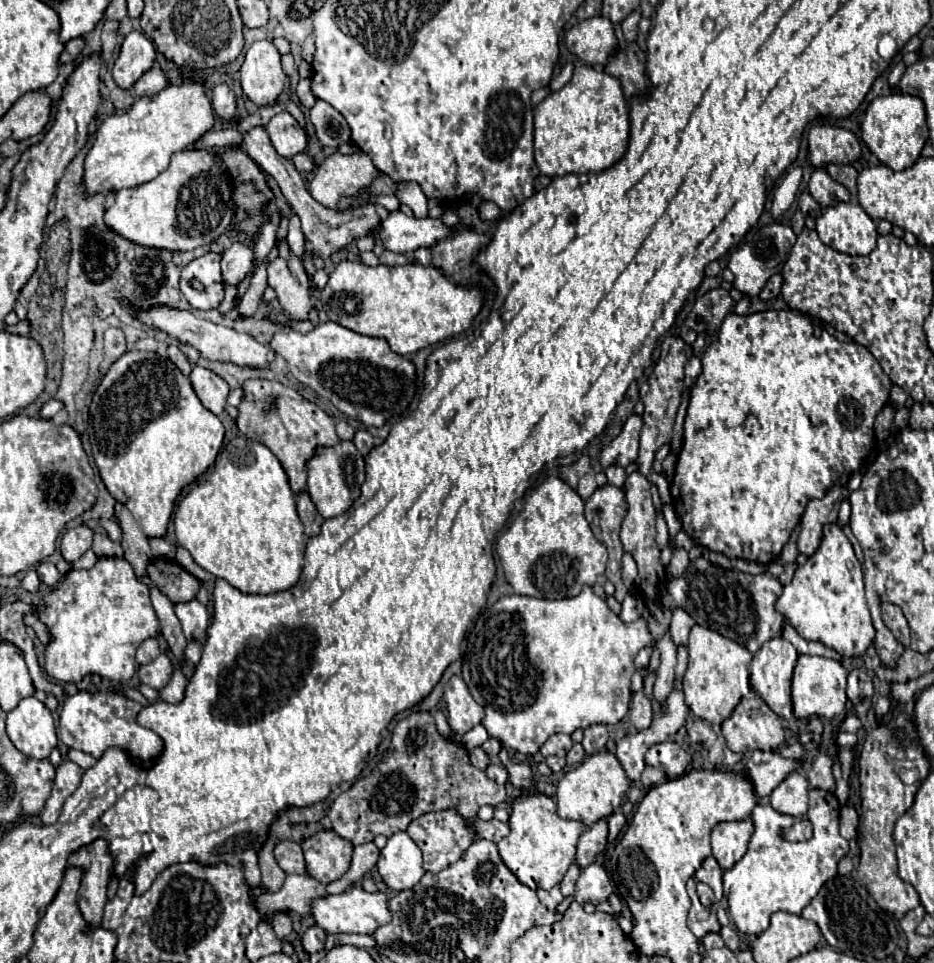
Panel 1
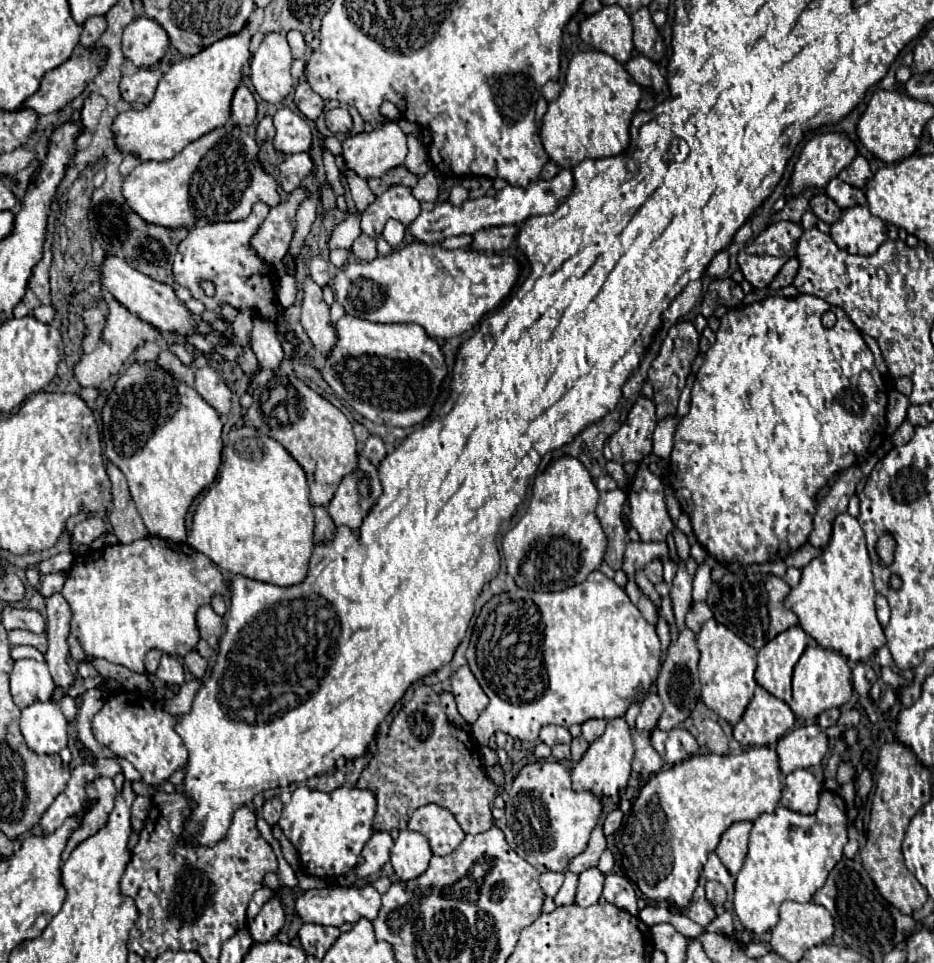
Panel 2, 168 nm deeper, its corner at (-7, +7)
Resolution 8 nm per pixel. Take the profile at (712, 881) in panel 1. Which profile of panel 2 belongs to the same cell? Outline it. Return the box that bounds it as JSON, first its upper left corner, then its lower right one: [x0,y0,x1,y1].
[702,852,734,894]

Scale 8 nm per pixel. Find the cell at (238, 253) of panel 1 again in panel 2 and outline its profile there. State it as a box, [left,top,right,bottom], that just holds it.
[250,188,308,264]

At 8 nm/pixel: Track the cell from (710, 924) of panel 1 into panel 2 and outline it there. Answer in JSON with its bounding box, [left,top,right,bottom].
[686,876,716,926]

